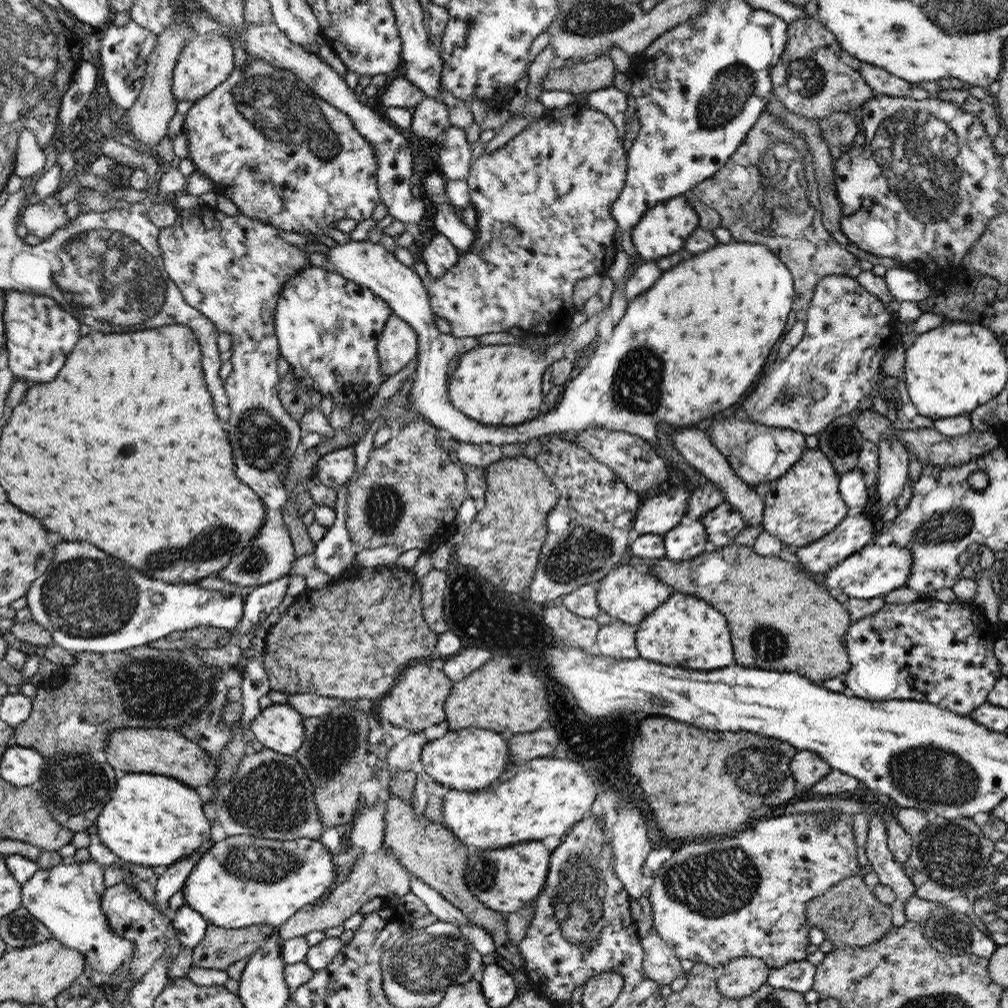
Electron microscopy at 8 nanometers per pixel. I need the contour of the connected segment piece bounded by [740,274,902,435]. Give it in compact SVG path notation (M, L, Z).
M847 274L824 276L815 288L814 296L803 312L806 330L801 342L784 360L776 360L764 372L762 380L756 384L754 392L743 403L742 414L758 424L774 428L788 428L805 435L818 435L835 419L844 415L854 415L867 406L872 397L880 394L888 377L882 371L887 354L892 354L895 346L902 343L897 317L888 313L884 304L867 292L856 279Z

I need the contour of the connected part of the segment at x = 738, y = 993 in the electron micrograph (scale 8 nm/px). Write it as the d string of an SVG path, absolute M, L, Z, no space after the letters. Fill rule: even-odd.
M742 956L719 969L717 987L726 998L742 999L767 984L771 969L760 958Z

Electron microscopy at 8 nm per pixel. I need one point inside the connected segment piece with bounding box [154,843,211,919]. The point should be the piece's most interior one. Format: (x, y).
(171, 880)

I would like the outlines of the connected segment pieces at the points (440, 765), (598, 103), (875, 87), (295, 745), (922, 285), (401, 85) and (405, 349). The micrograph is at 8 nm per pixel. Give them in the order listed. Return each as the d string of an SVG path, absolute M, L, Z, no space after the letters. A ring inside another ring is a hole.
M463 728L448 731L442 738L433 739L422 748L421 761L428 776L451 790L475 792L487 789L500 779L510 764L510 750L504 738L482 728Z
M606 87L599 91L588 91L585 94L585 100L579 99L579 94L576 98L577 102L585 103L592 110L599 110L608 115L608 118L614 120L614 123L620 129L620 134L625 132L626 123L624 114L628 102L628 95L616 87Z
M863 63L860 72L865 78L866 84L870 86L875 94L904 97L910 93L911 83L890 74L882 68Z
M273 703L250 723L253 736L265 748L278 754L295 756L303 746L306 727L303 715L288 703Z
M887 270L883 279L892 297L899 303L903 301L914 302L922 305L932 292L930 288L933 285L930 281L919 277L918 274L904 270Z
M397 77L389 82L390 85L382 94L382 104L386 107L414 109L426 95L410 79Z
M392 314L379 338L378 353L381 371L388 378L400 372L417 357L418 335L405 320Z

